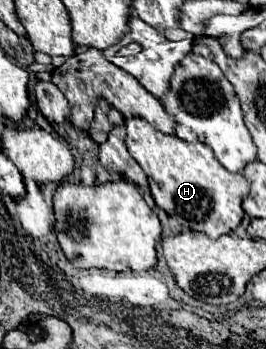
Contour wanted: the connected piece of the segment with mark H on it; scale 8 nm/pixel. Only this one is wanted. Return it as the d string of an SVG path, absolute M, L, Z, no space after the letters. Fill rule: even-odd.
M133 117L127 119L127 151L131 153L131 157L141 165L141 169L145 171L147 179L149 179L149 187L151 187L151 195L155 199L155 203L167 213L171 215L175 221L179 221L183 227L189 227L193 231L201 231L207 233L211 239L217 239L225 233L231 233L239 227L245 211L241 207L243 197L249 193L249 181L241 175L241 173L229 173L213 155L213 151L203 145L203 143L187 143L175 135L165 135L161 131L157 131L153 125L149 125L145 119Z

